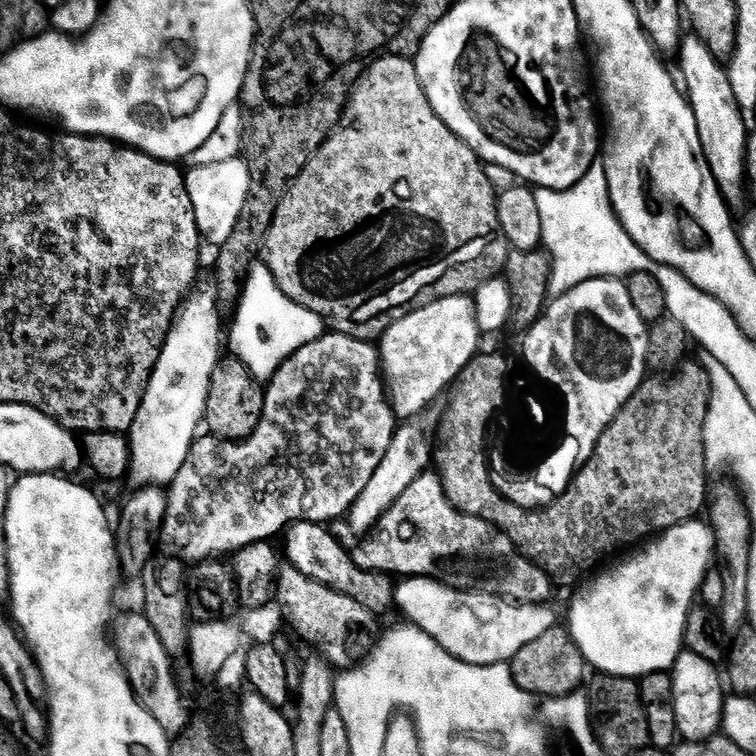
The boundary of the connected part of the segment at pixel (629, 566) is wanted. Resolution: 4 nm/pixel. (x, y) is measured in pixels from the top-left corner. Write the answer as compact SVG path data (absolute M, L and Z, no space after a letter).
M700 518L687 520L685 524L667 528L636 550L641 552L634 553L629 560L613 568L605 567L601 576L593 575L589 584L577 590L572 609L568 612L566 627L582 650L584 659L595 671L597 668L605 672L608 678L643 678L652 672L675 669L676 660L686 648L688 625L693 619L692 607L696 600L698 604L698 597L709 579L708 571L712 563L718 560L716 530L711 523L704 521L703 524L702 521Z

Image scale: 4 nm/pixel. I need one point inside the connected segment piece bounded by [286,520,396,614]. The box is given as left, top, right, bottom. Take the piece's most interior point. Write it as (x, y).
(317, 554)

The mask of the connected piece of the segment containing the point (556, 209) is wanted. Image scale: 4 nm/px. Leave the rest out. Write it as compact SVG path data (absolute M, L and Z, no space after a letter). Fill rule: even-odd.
M576 194L538 195L538 210L541 211L543 226L542 242L553 259L552 288L555 293L569 292L574 286L588 280L621 279L655 269L655 261L621 223L607 194L572 195Z

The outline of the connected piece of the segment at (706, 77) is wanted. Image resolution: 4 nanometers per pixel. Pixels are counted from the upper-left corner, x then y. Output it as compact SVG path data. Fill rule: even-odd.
M700 34L684 40L680 48L680 72L688 100L700 122L700 133L704 135L704 146L708 153L708 164L717 180L725 185L736 184L745 179L748 159L748 137L750 129L744 125L745 113L736 101L734 86L731 85L729 69L720 65L721 57Z

